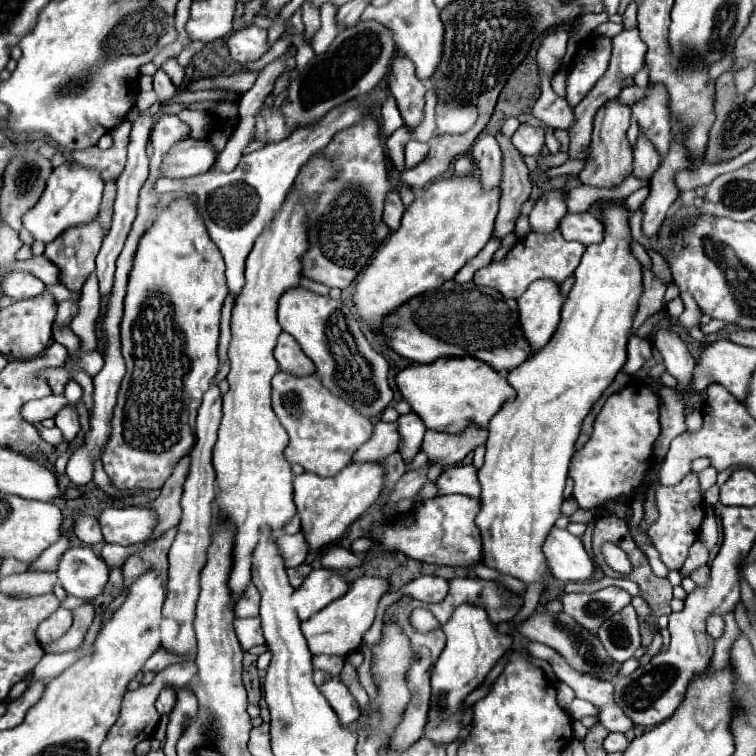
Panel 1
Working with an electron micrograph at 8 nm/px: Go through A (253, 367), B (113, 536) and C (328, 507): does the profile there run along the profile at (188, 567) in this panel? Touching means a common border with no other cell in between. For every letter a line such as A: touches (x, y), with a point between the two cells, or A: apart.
A: touches (212, 453)
B: apart
C: apart

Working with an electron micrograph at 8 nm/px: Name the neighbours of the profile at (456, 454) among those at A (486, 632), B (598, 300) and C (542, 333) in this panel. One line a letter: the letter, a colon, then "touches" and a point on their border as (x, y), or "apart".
A: apart
B: touches (487, 436)
C: apart

